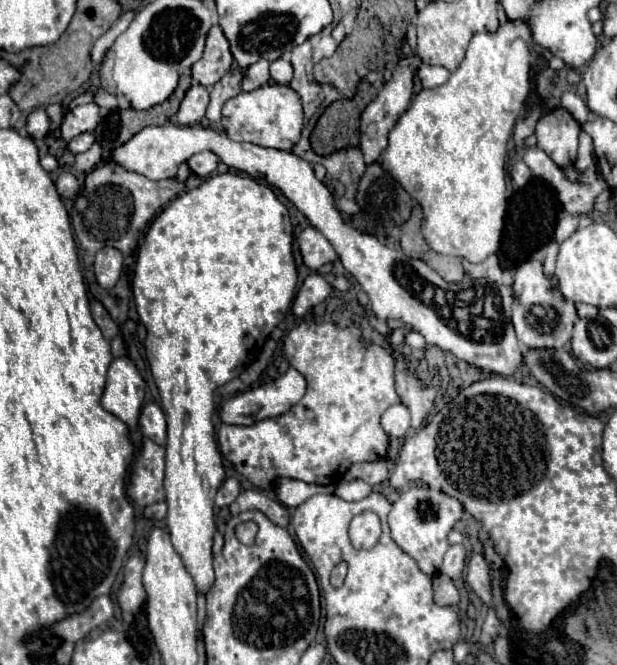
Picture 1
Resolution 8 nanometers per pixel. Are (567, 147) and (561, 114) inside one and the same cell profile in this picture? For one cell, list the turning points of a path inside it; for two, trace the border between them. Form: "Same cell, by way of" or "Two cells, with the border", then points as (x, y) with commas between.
Same cell, by way of (565, 131)

